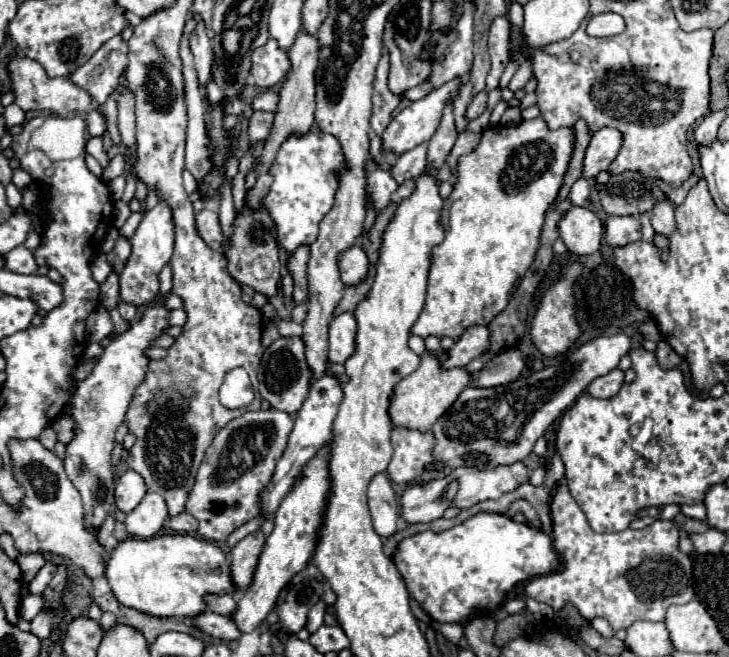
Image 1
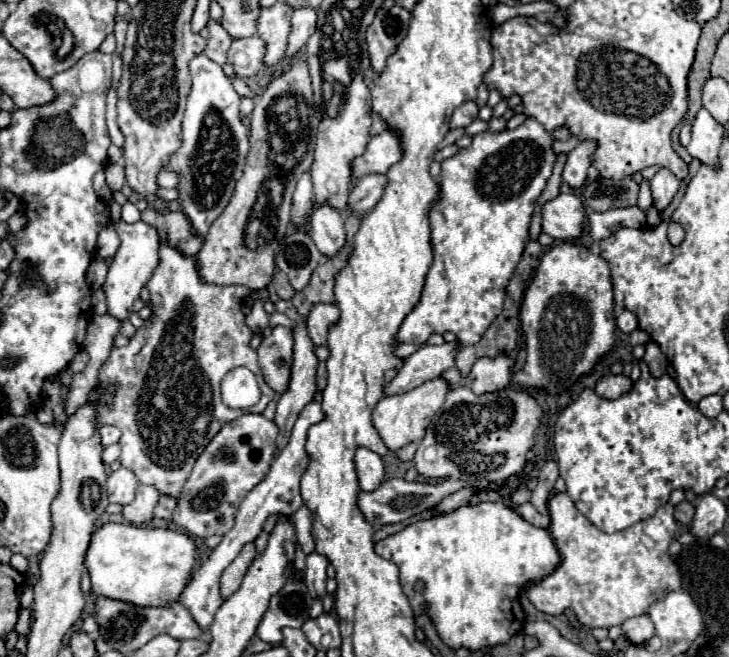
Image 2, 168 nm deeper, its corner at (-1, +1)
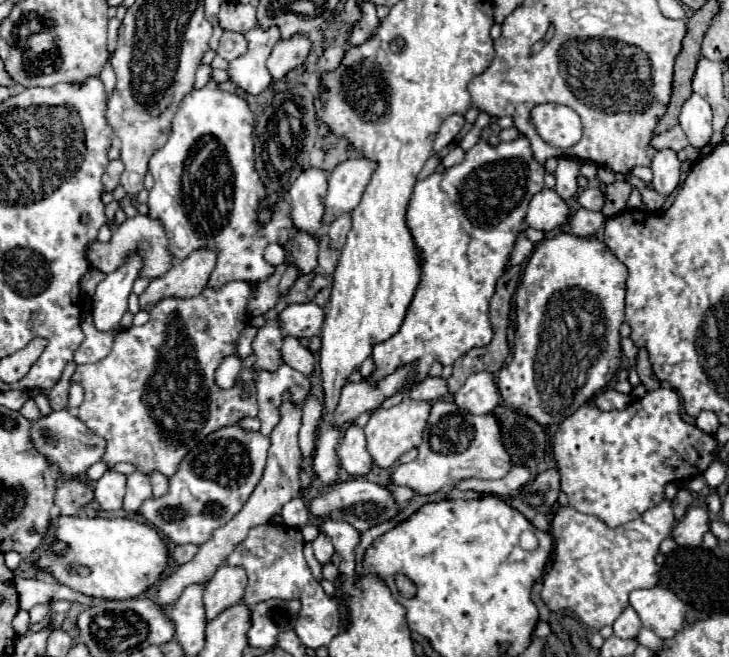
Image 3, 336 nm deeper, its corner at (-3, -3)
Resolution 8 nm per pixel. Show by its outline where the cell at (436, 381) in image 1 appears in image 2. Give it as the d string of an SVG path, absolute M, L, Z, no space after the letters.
M439 377L439 379L423 383L417 389L411 389L411 391L399 393L399 395L387 395L387 397L383 397L377 403L375 411L373 411L373 425L379 431L379 435L385 441L385 445L391 451L397 451L407 441L421 441L423 435L425 435L427 423L431 423L433 415L445 403L445 395L449 393L449 389L451 389L449 381L443 379L443 377Z

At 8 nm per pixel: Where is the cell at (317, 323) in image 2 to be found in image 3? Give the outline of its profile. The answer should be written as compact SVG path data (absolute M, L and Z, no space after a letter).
M309 301L309 303L297 303L297 305L287 305L281 313L279 313L279 323L281 329L291 335L291 337L315 337L321 333L325 321L325 313L323 309Z

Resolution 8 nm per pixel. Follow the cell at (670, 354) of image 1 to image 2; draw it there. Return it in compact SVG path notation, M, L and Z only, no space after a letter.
M649 341L649 343L645 345L643 361L649 365L651 375L655 375L655 377L667 373L667 369L669 369L669 359L667 359L667 355L661 351L661 347L659 347L655 341Z

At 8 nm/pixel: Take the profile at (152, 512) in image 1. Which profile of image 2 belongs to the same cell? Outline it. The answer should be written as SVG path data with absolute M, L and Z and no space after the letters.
M139 485L137 489L137 497L133 503L123 507L123 517L127 523L131 525L145 525L153 519L155 515L155 507L159 503L159 491L155 487L149 485Z

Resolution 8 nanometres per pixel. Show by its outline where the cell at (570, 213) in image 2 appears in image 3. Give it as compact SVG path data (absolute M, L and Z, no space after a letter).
M543 189L529 201L525 223L533 229L549 233L561 227L567 221L567 217L569 217L567 203L553 189Z

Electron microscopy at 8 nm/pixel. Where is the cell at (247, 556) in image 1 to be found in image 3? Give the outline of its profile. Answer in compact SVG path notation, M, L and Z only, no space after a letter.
M223 565L217 569L217 575L205 585L203 591L203 605L207 621L215 619L221 611L231 605L239 605L245 593L245 571L241 567Z

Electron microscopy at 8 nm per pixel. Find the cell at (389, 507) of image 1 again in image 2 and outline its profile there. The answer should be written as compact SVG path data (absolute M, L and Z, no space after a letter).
M359 449L355 455L359 485L363 491L375 491L385 481L385 467L379 455L367 449Z

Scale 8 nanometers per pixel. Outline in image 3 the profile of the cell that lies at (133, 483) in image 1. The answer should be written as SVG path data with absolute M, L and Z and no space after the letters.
M109 469L99 481L95 481L93 493L95 493L95 501L101 505L101 509L105 509L105 511L121 509L123 495L125 495L125 475Z

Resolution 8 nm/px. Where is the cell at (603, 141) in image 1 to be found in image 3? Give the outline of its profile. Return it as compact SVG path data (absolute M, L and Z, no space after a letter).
M561 157L559 159L559 167L555 171L555 191L561 199L571 199L579 187L577 187L577 175L579 175L579 161L569 159L569 157Z

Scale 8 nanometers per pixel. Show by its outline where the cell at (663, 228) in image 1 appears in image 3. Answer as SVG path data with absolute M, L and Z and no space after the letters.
M659 149L651 159L653 169L653 187L661 195L669 195L679 183L681 161L673 149Z

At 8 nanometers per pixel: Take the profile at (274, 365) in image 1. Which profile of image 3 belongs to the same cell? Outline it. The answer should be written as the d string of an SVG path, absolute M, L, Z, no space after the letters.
M269 323L261 327L253 341L253 355L257 367L273 371L273 367L277 367L277 363L281 361L281 343L283 343L283 333L279 325Z

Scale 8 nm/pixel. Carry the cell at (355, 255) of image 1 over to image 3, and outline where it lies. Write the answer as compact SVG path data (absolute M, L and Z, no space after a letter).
M301 169L299 177L289 187L291 215L295 227L309 227L313 235L321 231L321 199L325 199L327 175L321 169Z

